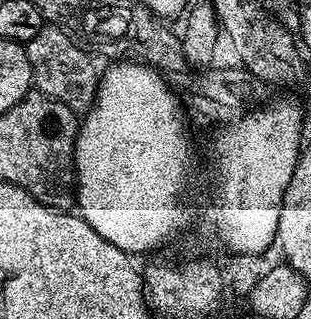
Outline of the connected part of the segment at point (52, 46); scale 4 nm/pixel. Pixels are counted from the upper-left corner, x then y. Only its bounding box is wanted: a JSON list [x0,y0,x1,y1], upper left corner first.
[25,24,102,115]

